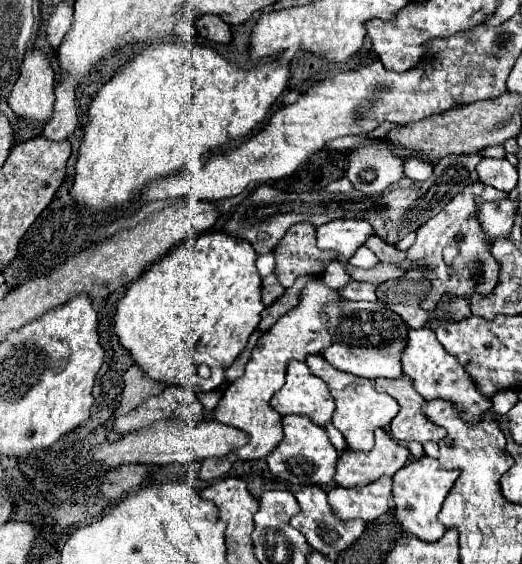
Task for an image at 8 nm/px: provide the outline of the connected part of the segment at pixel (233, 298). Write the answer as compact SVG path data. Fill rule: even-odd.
M205 233L201 237L195 237L195 239L189 239L189 241L183 241L181 245L173 247L167 255L163 255L161 261L153 263L149 271L145 271L137 281L131 283L131 287L127 289L125 297L117 303L117 309L115 309L115 315L113 315L113 329L119 337L119 343L129 351L129 355L133 357L135 365L139 369L143 369L143 373L153 379L153 381L161 381L165 385L187 385L189 389L193 391L201 391L201 393L207 393L207 391L213 391L217 387L221 387L225 383L225 369L237 359L237 355L243 351L243 347L247 345L251 333L257 329L259 321L261 321L261 311L265 309L263 303L261 303L261 277L257 273L257 267L255 267L255 251L253 247L247 243L247 241L239 241L235 237L229 237L229 235L223 235L223 233ZM199 365L207 365L211 369L211 375L207 379L199 377L197 369Z

